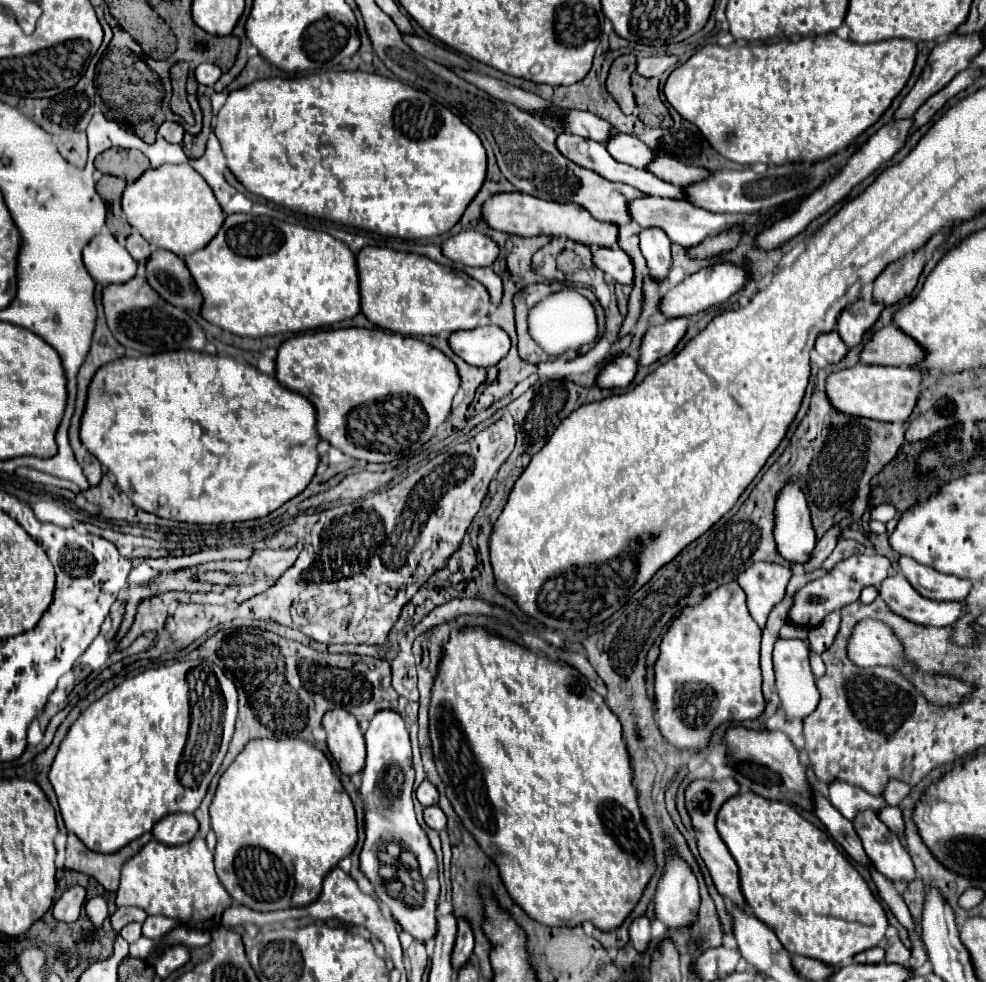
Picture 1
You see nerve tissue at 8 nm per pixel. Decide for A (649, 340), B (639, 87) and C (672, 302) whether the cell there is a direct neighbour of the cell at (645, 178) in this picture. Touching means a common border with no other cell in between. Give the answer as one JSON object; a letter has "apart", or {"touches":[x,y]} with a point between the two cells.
{"A":"apart","B":"apart","C":"apart"}

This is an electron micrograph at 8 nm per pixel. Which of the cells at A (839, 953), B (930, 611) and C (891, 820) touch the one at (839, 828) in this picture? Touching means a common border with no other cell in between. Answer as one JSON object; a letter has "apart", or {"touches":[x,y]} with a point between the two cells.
{"A":{"touches":[836,843]},"B":"apart","C":"apart"}

